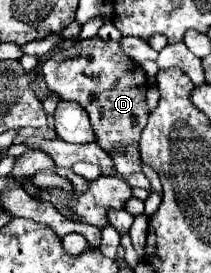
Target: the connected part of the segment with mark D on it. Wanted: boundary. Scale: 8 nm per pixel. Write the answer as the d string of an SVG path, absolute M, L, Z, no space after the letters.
M94 36L52 56L44 64L42 72L50 90L54 90L62 100L78 102L88 112L96 142L112 158L114 170L124 176L130 186L148 190L150 182L142 172L138 156L138 140L150 118L146 106L148 80L142 66L128 58L118 42Z

